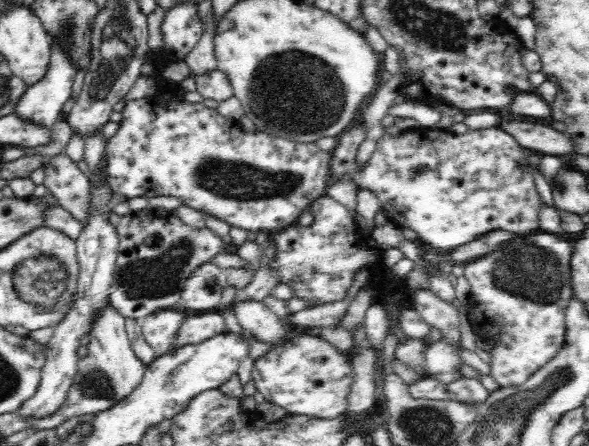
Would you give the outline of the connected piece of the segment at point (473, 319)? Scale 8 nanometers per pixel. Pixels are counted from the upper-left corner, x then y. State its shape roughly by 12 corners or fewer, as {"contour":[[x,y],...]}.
{"contour":[[564,234],[464,266],[490,375],[515,388],[565,342]]}

